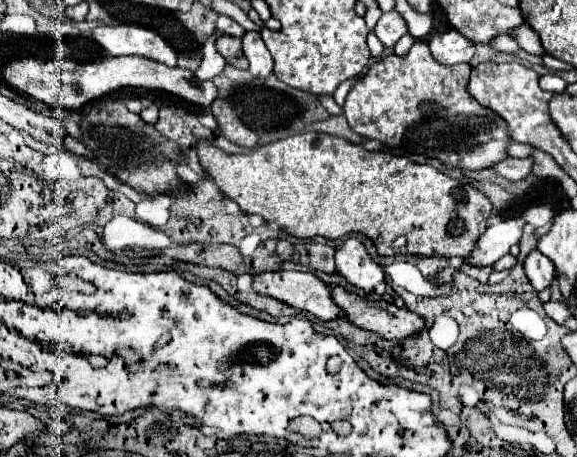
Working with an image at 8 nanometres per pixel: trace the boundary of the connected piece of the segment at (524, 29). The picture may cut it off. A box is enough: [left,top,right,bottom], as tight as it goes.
[509,23,545,56]

